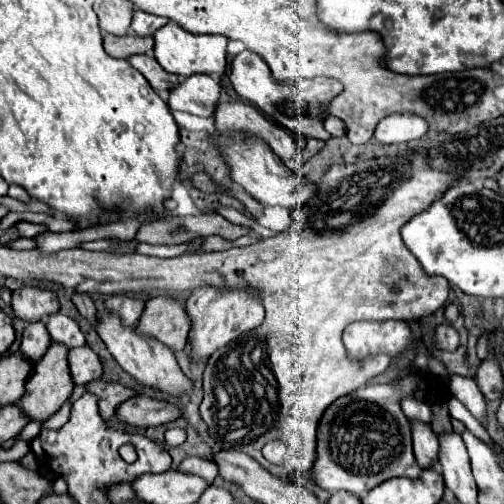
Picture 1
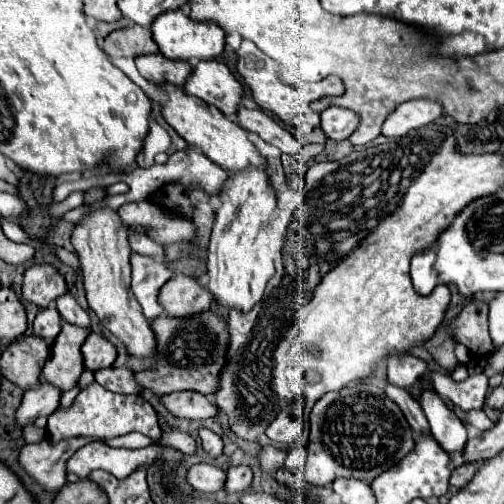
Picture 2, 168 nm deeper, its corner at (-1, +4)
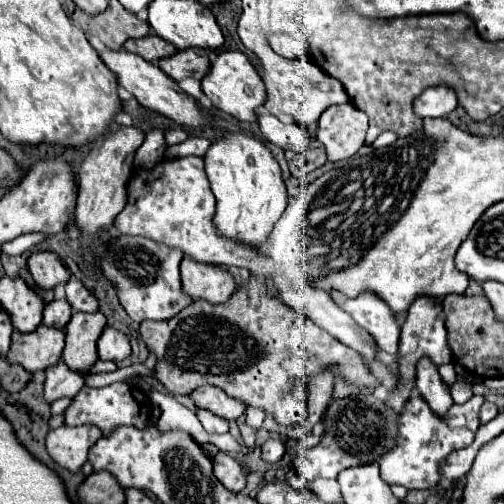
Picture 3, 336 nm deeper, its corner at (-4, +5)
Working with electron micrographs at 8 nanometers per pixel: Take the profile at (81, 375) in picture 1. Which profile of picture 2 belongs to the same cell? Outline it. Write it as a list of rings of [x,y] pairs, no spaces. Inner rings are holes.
[[[90,333],[86,343],[82,345],[82,355],[84,355],[84,367],[98,371],[104,367],[112,367],[118,353],[108,339],[104,339],[98,333]]]

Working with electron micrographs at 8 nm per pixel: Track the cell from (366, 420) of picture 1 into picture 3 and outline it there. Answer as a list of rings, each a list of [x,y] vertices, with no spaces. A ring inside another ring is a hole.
[[[361,392],[357,396],[333,400],[327,406],[323,418],[325,432],[321,442],[315,448],[305,450],[292,462],[296,474],[305,478],[305,482],[313,482],[315,478],[337,478],[337,474],[345,468],[379,462],[383,454],[393,450],[397,444],[399,414],[373,394]]]

